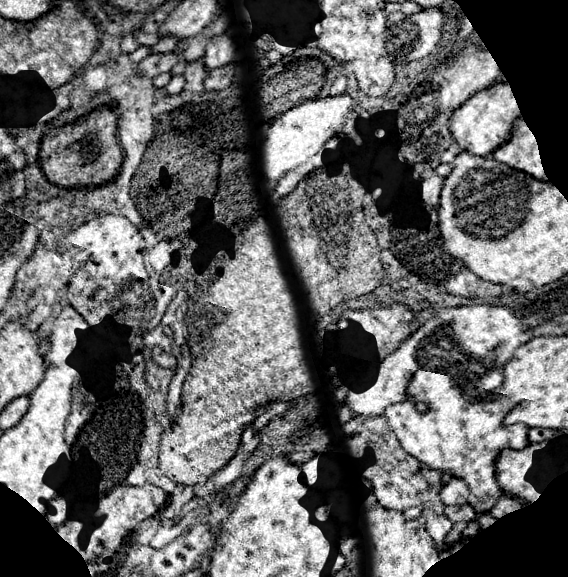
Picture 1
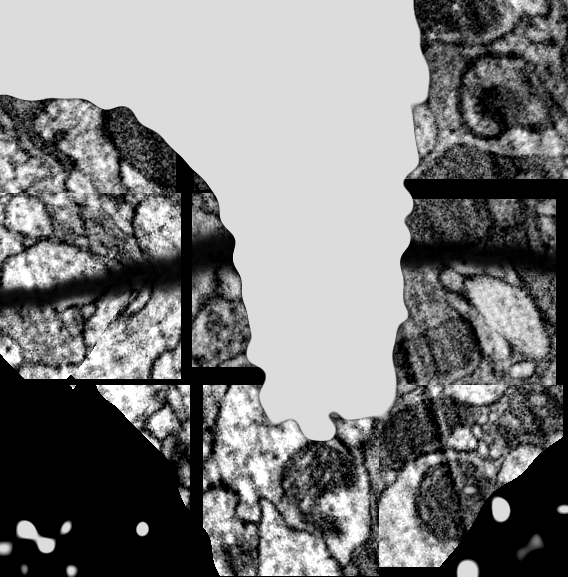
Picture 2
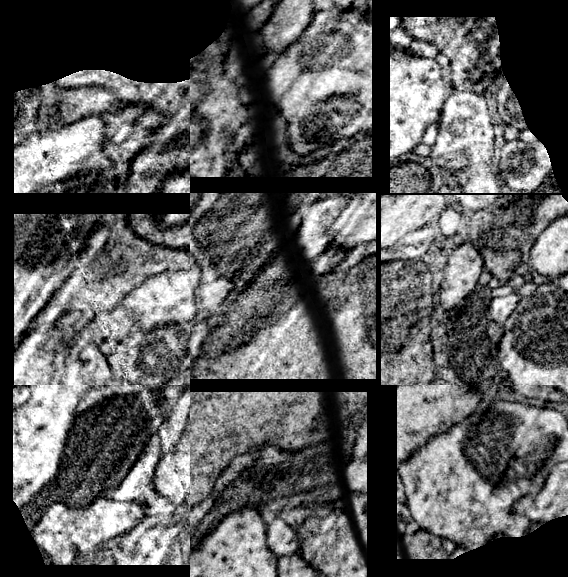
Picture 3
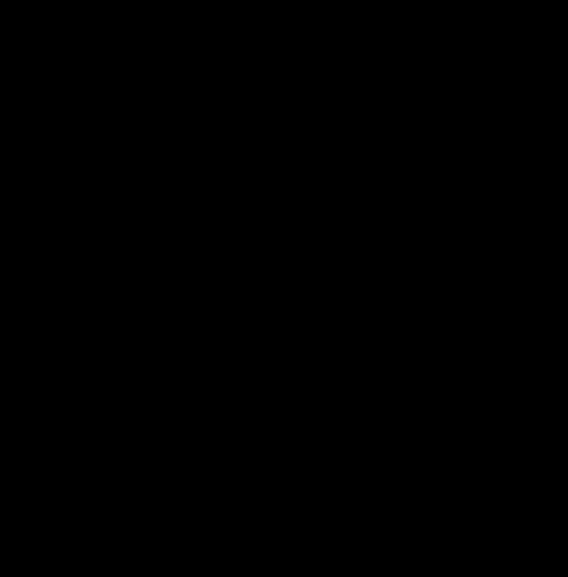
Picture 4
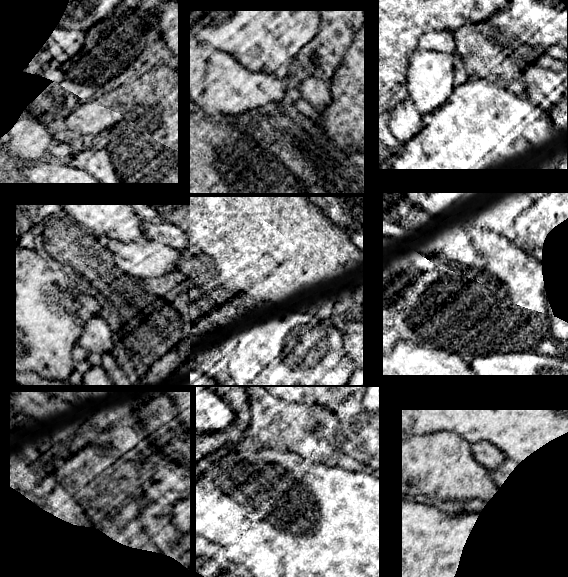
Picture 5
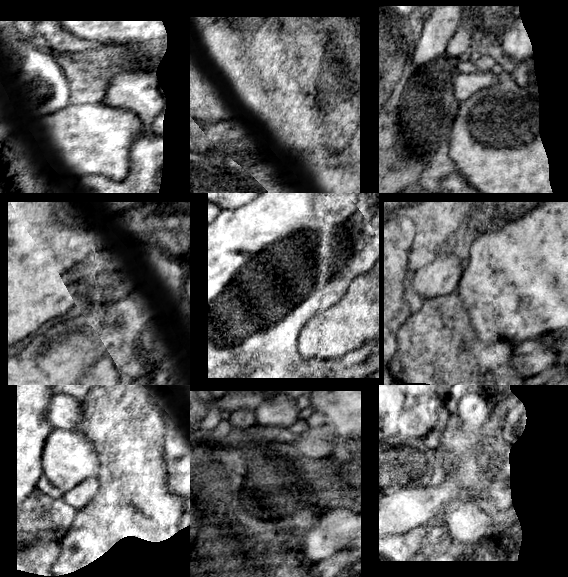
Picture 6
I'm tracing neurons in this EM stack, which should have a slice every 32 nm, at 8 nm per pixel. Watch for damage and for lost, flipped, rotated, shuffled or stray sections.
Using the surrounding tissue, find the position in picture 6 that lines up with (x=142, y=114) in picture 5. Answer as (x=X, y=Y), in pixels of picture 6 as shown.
(x=335, y=97)

